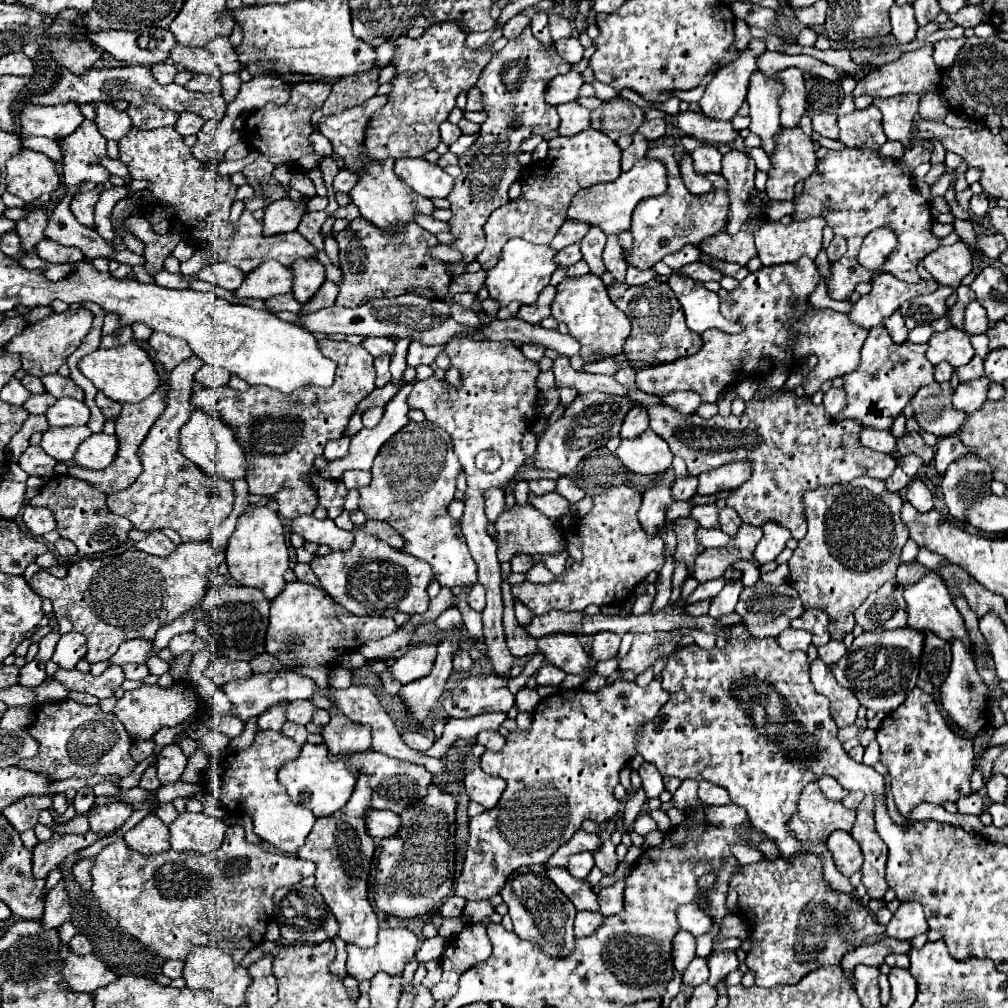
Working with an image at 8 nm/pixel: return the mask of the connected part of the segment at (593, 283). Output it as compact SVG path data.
M582 276L582 278L564 278L556 286L556 298L552 302L552 316L568 326L568 334L580 342L580 356L584 362L594 360L594 352L602 352L610 358L622 352L631 322L624 312L620 312L610 300L608 292L598 276Z

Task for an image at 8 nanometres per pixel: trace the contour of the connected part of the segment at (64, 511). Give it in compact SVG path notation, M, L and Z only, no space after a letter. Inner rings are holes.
M69 475L54 476L46 482L38 496L30 500L32 506L44 506L54 512L58 522L58 532L62 538L72 540L78 546L78 556L86 558L110 548L116 548L122 542L128 542L128 530L132 528L130 520L112 514L106 508L106 496L96 492L88 482Z

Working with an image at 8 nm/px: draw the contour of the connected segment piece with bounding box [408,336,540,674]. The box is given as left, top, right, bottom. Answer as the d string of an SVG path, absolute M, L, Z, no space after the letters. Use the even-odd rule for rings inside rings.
M456 336L446 346L446 354L460 370L460 386L452 386L442 382L438 376L430 376L426 380L418 380L408 396L408 406L422 410L426 420L444 428L452 438L454 454L458 456L466 476L468 490L464 498L464 514L462 514L462 534L468 542L470 554L478 564L478 582L486 588L486 608L482 612L484 620L484 644L486 656L490 658L494 670L498 674L508 674L512 668L514 656L510 654L504 628L502 628L502 596L500 596L500 562L496 558L496 542L486 534L488 518L484 516L484 492L488 488L504 488L514 472L524 464L526 456L520 448L520 440L524 432L530 428L536 418L536 402L540 390L536 388L536 378L540 368L536 362L524 358L518 346L512 342L474 342ZM482 450L496 450L502 458L502 466L496 472L482 472L476 468L474 460Z

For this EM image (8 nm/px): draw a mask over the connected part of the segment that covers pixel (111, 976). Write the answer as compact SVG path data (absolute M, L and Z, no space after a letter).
M60 944L58 960L62 962L60 974L74 992L92 994L96 988L102 988L116 980L116 974L94 954L78 956L72 950L68 950L66 944Z

